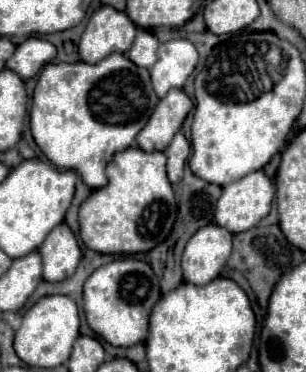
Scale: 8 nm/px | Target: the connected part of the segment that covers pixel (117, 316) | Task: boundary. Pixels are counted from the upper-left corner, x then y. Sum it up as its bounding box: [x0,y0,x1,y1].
[83,257,161,347]

